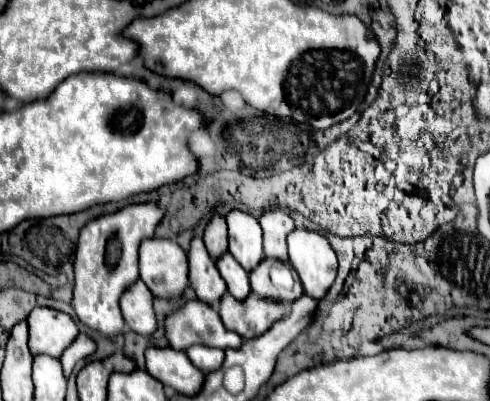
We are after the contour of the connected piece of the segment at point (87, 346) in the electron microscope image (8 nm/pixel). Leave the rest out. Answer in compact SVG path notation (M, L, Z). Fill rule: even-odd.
M80 333L74 343L62 353L60 361L62 361L62 367L64 367L64 375L70 377L74 365L80 361L80 359L86 359L88 355L92 355L96 351L96 343L86 335L86 333Z

